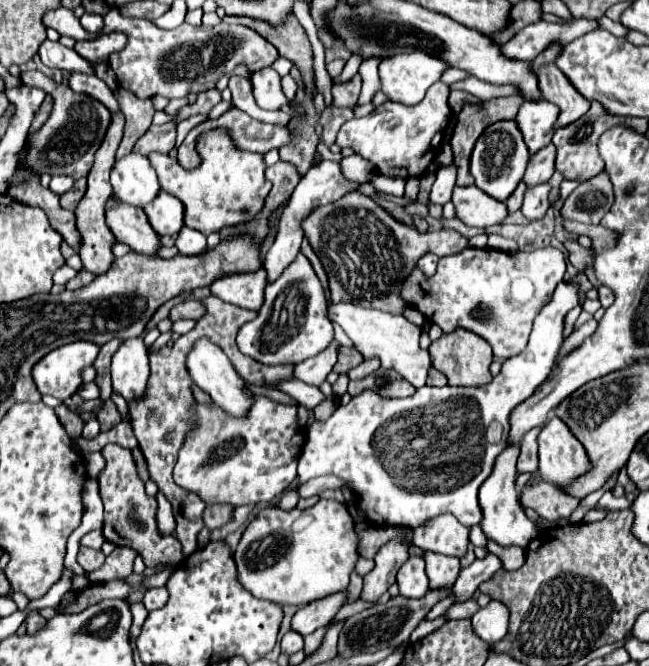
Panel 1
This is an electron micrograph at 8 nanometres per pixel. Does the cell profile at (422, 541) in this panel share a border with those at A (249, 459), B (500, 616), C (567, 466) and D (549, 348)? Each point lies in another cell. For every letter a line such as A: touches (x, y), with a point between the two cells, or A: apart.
A: apart
B: apart
C: apart
D: touches (441, 514)

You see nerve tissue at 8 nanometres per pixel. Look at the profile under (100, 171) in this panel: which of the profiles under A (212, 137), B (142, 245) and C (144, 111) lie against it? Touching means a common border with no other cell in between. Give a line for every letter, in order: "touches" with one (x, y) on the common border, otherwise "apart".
A: apart
B: touches (106, 221)
C: touches (123, 132)

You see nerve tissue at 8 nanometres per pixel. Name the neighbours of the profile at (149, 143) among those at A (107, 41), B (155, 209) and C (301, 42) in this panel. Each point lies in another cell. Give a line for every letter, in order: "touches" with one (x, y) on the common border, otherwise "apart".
A: apart
B: apart
C: apart

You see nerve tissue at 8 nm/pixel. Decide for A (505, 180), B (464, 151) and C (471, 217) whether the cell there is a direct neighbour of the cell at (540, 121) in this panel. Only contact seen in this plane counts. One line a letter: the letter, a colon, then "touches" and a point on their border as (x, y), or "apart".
A: touches (522, 136)
B: touches (518, 109)
C: apart

